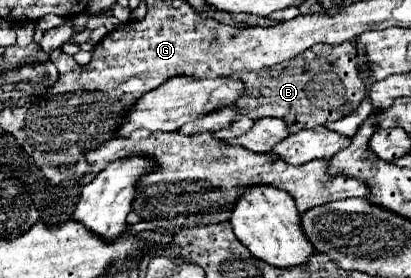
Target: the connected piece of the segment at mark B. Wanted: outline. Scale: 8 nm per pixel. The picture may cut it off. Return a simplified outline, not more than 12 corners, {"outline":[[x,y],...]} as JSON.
{"outline":[[352,43],[238,71],[234,103],[290,133],[338,121],[366,97]]}

